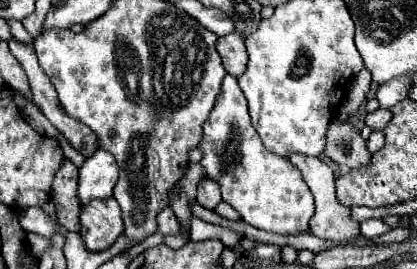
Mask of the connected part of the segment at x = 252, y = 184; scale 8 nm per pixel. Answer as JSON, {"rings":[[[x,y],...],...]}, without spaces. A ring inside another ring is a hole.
{"rings":[[[232,75],[224,77],[214,109],[208,121],[202,123],[202,141],[198,149],[202,151],[200,165],[206,177],[220,185],[222,201],[232,205],[246,223],[280,235],[298,235],[308,229],[314,209],[312,193],[300,171],[286,157],[278,157],[264,147],[250,123],[246,97],[240,93],[238,81]]]}

